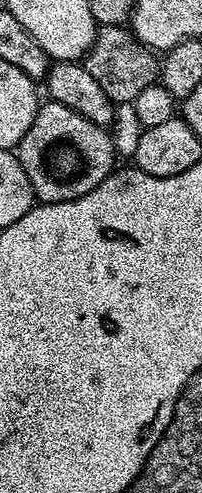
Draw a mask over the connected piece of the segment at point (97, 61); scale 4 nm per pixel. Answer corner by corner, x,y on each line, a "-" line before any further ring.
126,25
98,27
94,32
94,43
84,56
84,66
115,105
133,103
144,89
156,83
160,75
159,56
144,46

